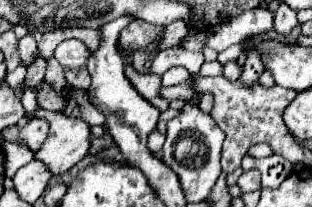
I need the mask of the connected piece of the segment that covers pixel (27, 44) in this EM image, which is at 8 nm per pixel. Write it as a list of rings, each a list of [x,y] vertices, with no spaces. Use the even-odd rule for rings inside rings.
[[[27,34],[27,36],[23,36],[23,38],[17,40],[17,52],[19,52],[19,56],[21,56],[21,60],[25,64],[31,62],[31,56],[33,56],[35,48],[37,48],[37,44],[35,44],[35,40],[33,40],[31,34]]]

